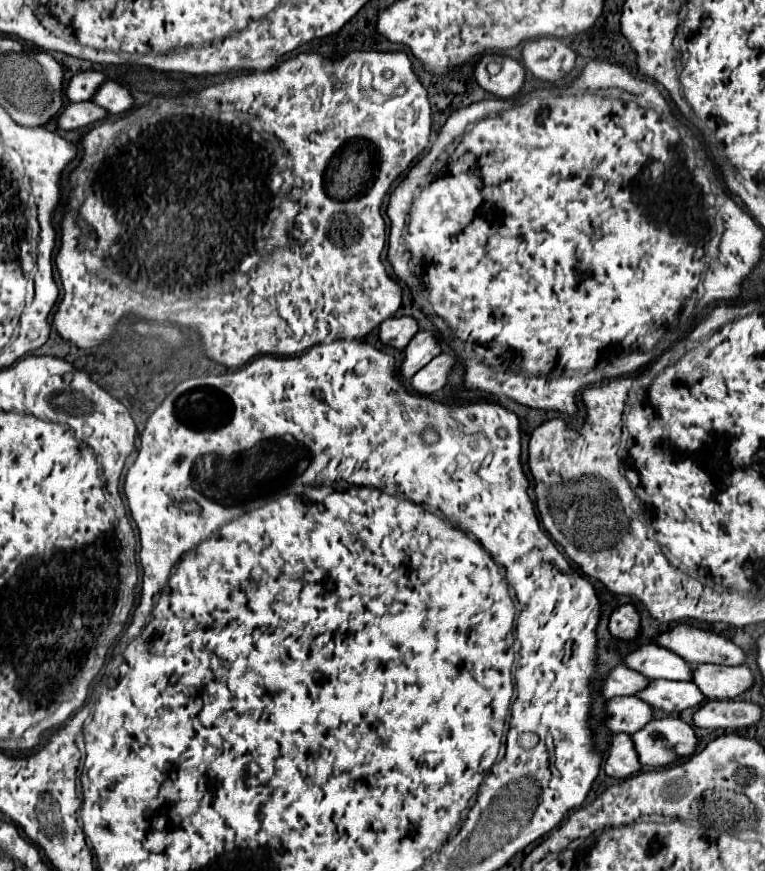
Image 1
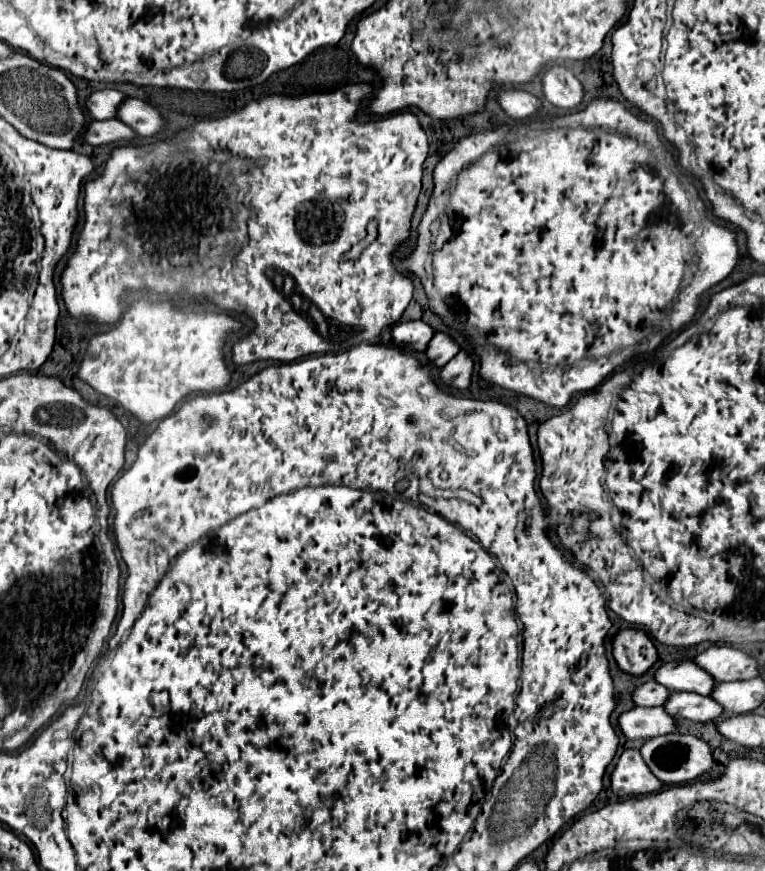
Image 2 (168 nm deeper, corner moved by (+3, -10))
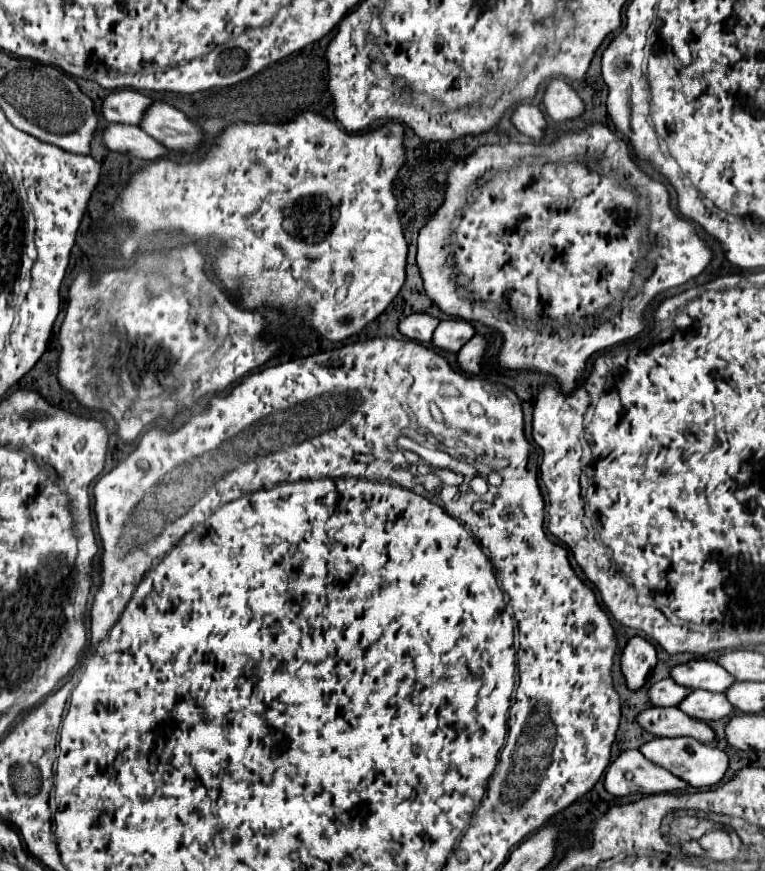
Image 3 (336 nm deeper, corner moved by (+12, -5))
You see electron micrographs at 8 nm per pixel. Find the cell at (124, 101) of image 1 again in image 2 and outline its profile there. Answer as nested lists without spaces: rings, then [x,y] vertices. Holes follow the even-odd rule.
[[[128,98],[118,110],[118,118],[144,138],[158,136],[166,126],[166,120],[162,118],[162,114],[154,106],[138,98]]]

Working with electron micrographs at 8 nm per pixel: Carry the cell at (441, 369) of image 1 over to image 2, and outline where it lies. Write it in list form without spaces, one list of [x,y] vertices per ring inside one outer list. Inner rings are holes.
[[[462,350],[442,368],[440,380],[444,386],[450,386],[454,390],[466,390],[472,382],[472,372],[474,372],[474,360],[466,350]]]

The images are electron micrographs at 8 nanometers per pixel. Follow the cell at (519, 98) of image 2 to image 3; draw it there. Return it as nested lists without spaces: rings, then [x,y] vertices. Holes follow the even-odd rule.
[[[533,103],[517,105],[513,115],[511,115],[511,121],[521,133],[525,133],[525,135],[529,135],[533,139],[543,137],[545,119],[543,119],[543,113],[541,113],[541,109],[537,105],[533,105]]]

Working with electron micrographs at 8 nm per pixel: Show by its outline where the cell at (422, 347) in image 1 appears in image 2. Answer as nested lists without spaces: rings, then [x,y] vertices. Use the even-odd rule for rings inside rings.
[[[436,332],[436,336],[432,338],[426,356],[438,366],[446,366],[446,362],[450,362],[450,358],[454,358],[460,352],[460,346],[454,342],[454,338],[446,332]]]

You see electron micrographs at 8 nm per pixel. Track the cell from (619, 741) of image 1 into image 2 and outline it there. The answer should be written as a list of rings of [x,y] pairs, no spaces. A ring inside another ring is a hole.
[[[624,750],[612,776],[612,792],[620,798],[640,796],[640,794],[654,794],[662,788],[660,780],[652,776],[648,764],[642,760],[640,750]]]

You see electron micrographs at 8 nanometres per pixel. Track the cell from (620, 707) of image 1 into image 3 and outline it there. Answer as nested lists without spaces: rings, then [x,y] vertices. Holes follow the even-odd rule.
[[[647,707],[637,713],[635,721],[641,729],[657,737],[693,737],[701,743],[715,741],[707,723],[681,713],[677,707]]]

